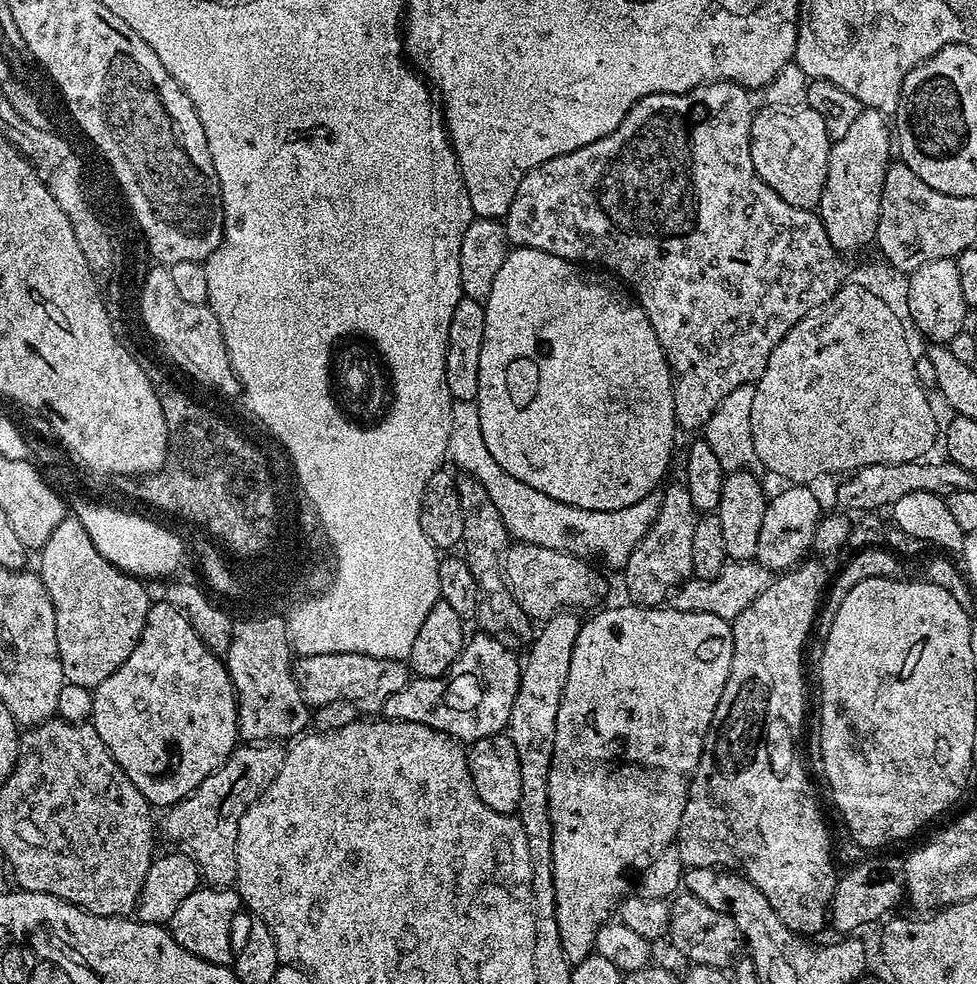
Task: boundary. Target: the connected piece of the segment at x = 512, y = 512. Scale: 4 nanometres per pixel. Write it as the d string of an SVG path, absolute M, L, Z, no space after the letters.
M453 400L450 410L450 428L448 438L449 461L460 467L459 471L472 476L482 484L490 502L494 502L498 514L502 514L502 522L509 530L516 528L576 528L578 530L578 552L581 557L588 558L588 524L647 524L650 527L660 509L660 496L653 494L634 502L634 506L622 506L622 510L582 510L578 506L570 506L542 494L542 490L534 490L534 486L526 486L526 482L518 482L494 458L490 458L490 450L482 442L482 422L478 422L478 406L475 400Z

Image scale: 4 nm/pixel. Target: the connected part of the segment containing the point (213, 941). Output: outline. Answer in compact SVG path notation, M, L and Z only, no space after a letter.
M201 886L178 905L174 918L170 918L166 927L174 942L182 946L182 950L190 950L190 954L198 954L198 958L206 962L228 966L234 960L232 927L236 924L236 915L239 912L242 912L242 901L235 887Z

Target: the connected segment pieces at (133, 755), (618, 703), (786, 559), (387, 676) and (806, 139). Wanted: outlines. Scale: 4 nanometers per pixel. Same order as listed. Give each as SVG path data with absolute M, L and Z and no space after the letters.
M161 602L161 604L149 603L146 626L142 626L142 634L138 638L134 650L130 650L130 658L126 658L126 662L122 662L122 666L118 666L118 670L114 670L114 674L110 674L110 678L106 678L106 682L102 682L93 691L90 723L94 726L94 730L98 730L98 738L102 738L102 742L106 746L106 750L110 750L114 762L118 762L118 766L122 766L126 778L130 778L130 782L134 782L134 786L138 786L138 790L153 806L159 806L159 804L171 806L179 800L184 800L215 768L220 767L224 759L238 747L236 691L232 688L230 682L227 663L217 653L211 652L204 645L202 638L198 638L198 634L194 634L194 626L190 626L190 622L182 613L167 602Z
M627 606L628 608L604 608L593 611L589 620L585 619L580 626L580 633L574 642L574 648L570 654L569 670L566 674L566 686L562 690L562 702L558 706L558 718L554 726L554 742L552 743L552 761L548 766L548 814L550 816L550 826L552 827L552 878L554 880L554 898L556 904L556 922L558 924L558 934L560 935L560 945L564 951L564 956L570 962L575 962L593 955L596 947L596 932L603 924L609 923L608 916L617 911L618 905L622 897L629 891L630 880L628 884L628 871L631 868L642 870L646 867L654 856L657 856L663 848L669 847L676 839L676 831L682 822L682 810L686 806L686 798L688 797L688 784L692 780L694 770L700 761L700 751L704 748L704 739L708 733L708 723L714 718L714 710L718 706L718 698L722 698L722 690L726 686L726 678L730 674L730 658L734 654L734 646L732 645L732 626L731 623L722 618L718 618L714 614L706 614L705 612L680 612L677 608L671 606L661 606L659 608L637 608L635 606Z
M784 486L784 489L777 494L776 497L771 497L768 500L768 505L766 506L766 514L762 518L762 530L758 533L758 550L756 551L755 561L757 564L763 566L763 568L771 568L773 570L787 570L803 561L805 559L806 553L804 551L809 551L812 548L812 539L816 533L816 527L820 525L822 519L822 511L820 512L820 500L811 492L811 487L808 486Z
M357 652L302 656L293 663L292 673L300 687L302 698L313 709L318 706L326 706L326 702L345 700L353 704L357 710L364 714L379 713L384 707L386 698L390 698L390 694L394 694L395 691L402 690L402 686L406 686L410 679L410 668L405 661L367 656L366 654L358 654Z
M807 106L802 108L770 108L761 107L752 118L752 141L750 154L754 162L754 170L790 206L795 208L815 209L820 202L820 195L828 173L828 149L830 141L826 134L826 122L822 122L822 114Z

